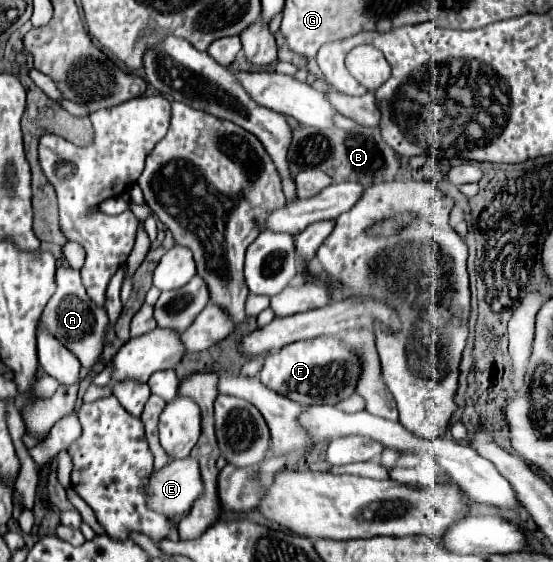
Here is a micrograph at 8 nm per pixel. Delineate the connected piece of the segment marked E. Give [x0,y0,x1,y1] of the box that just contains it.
[146,457,202,519]

